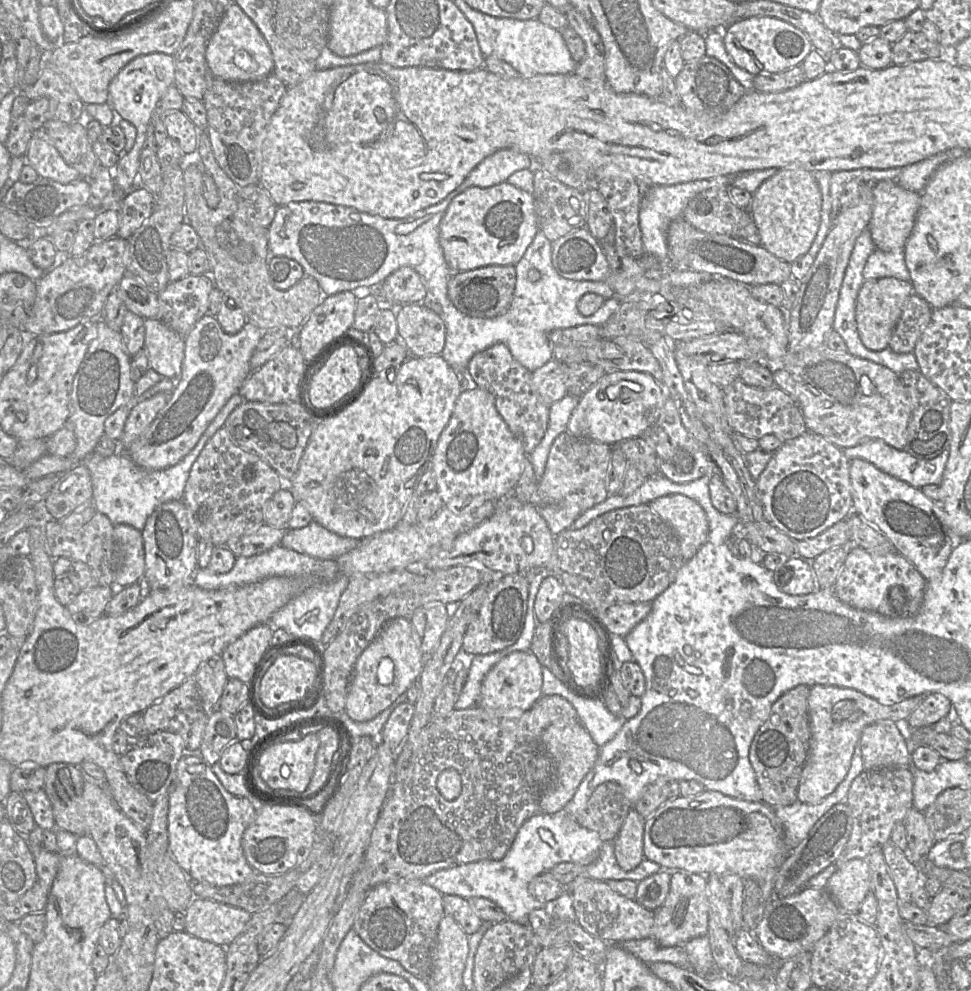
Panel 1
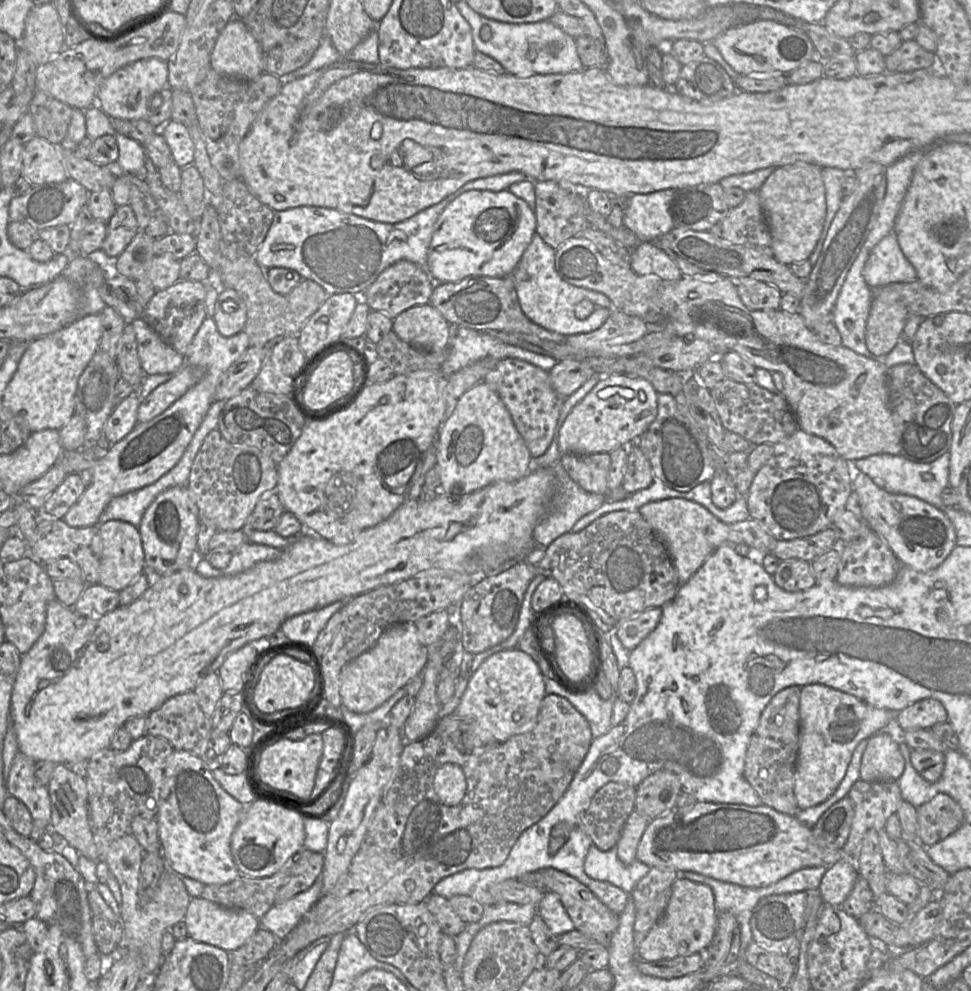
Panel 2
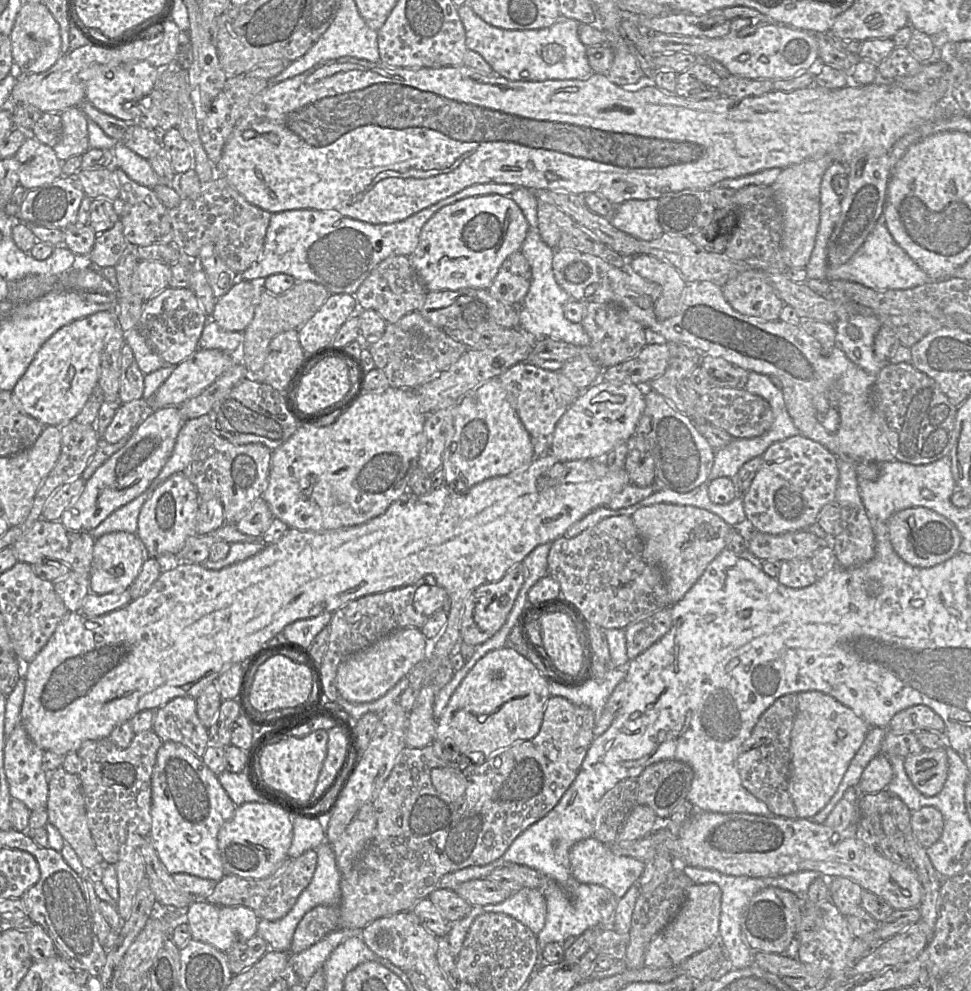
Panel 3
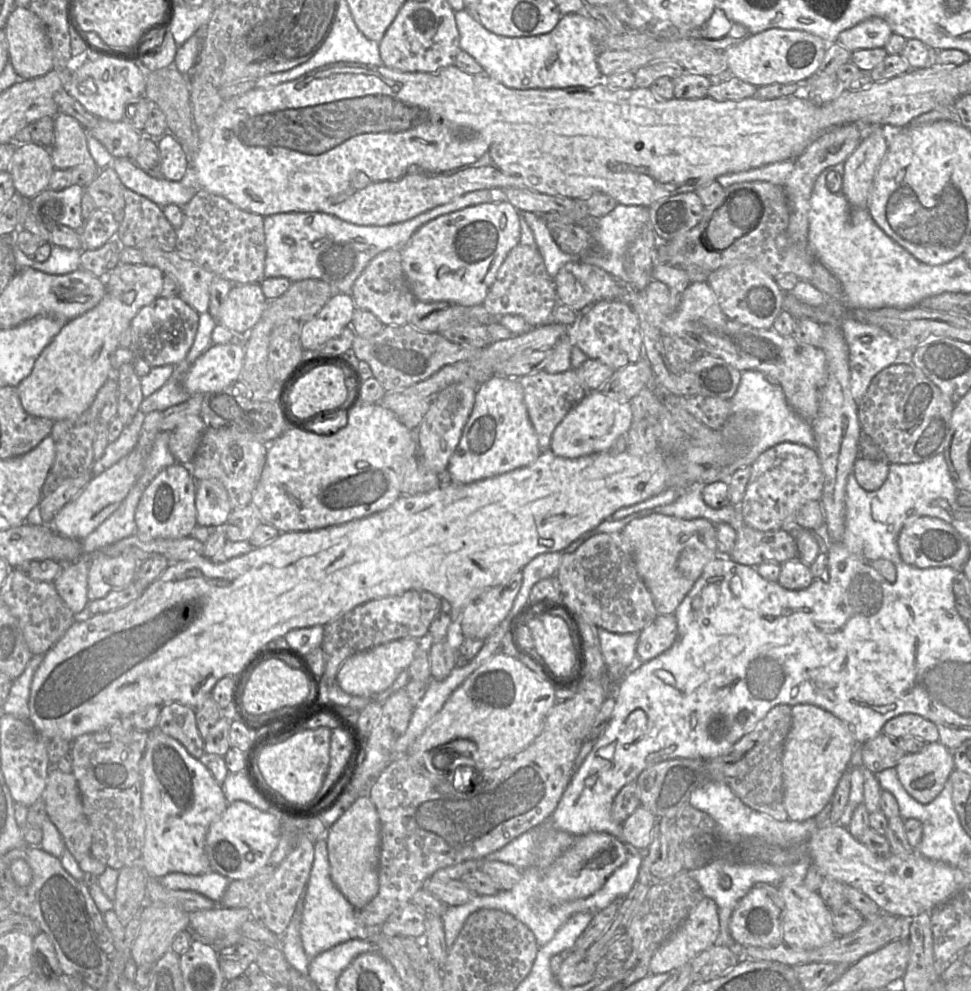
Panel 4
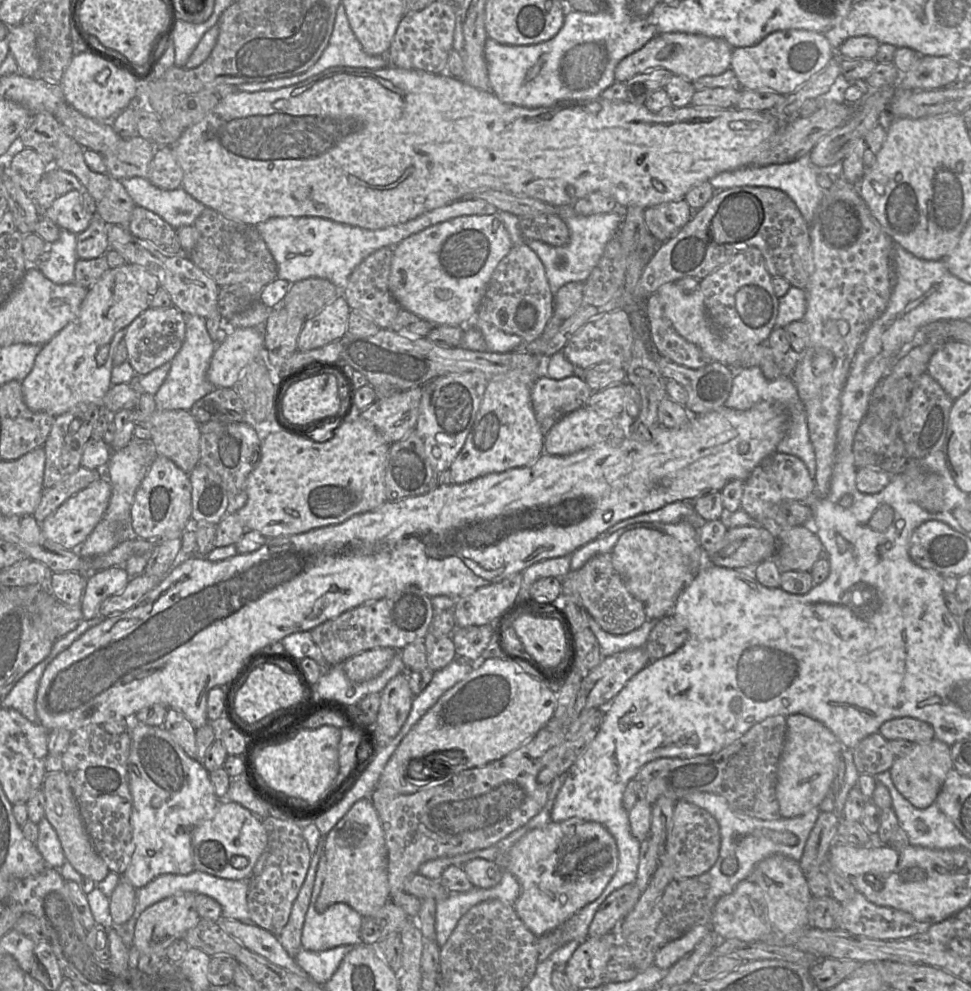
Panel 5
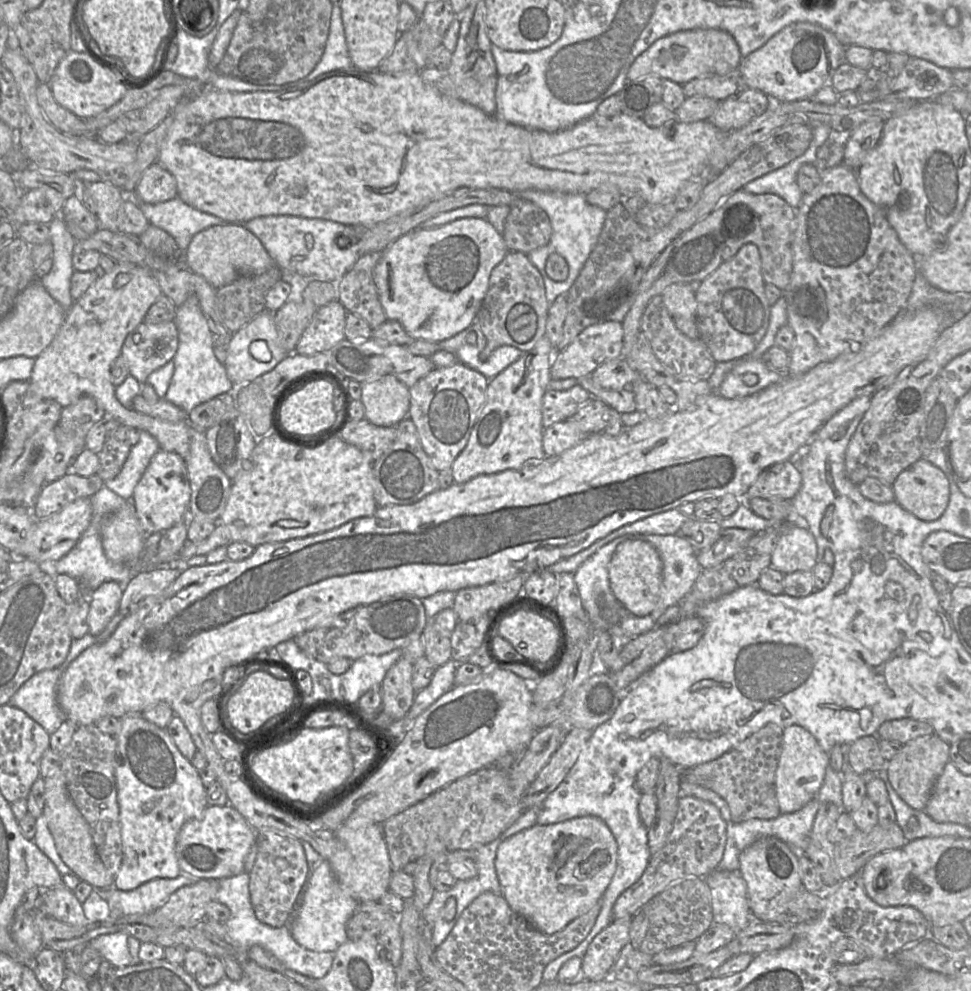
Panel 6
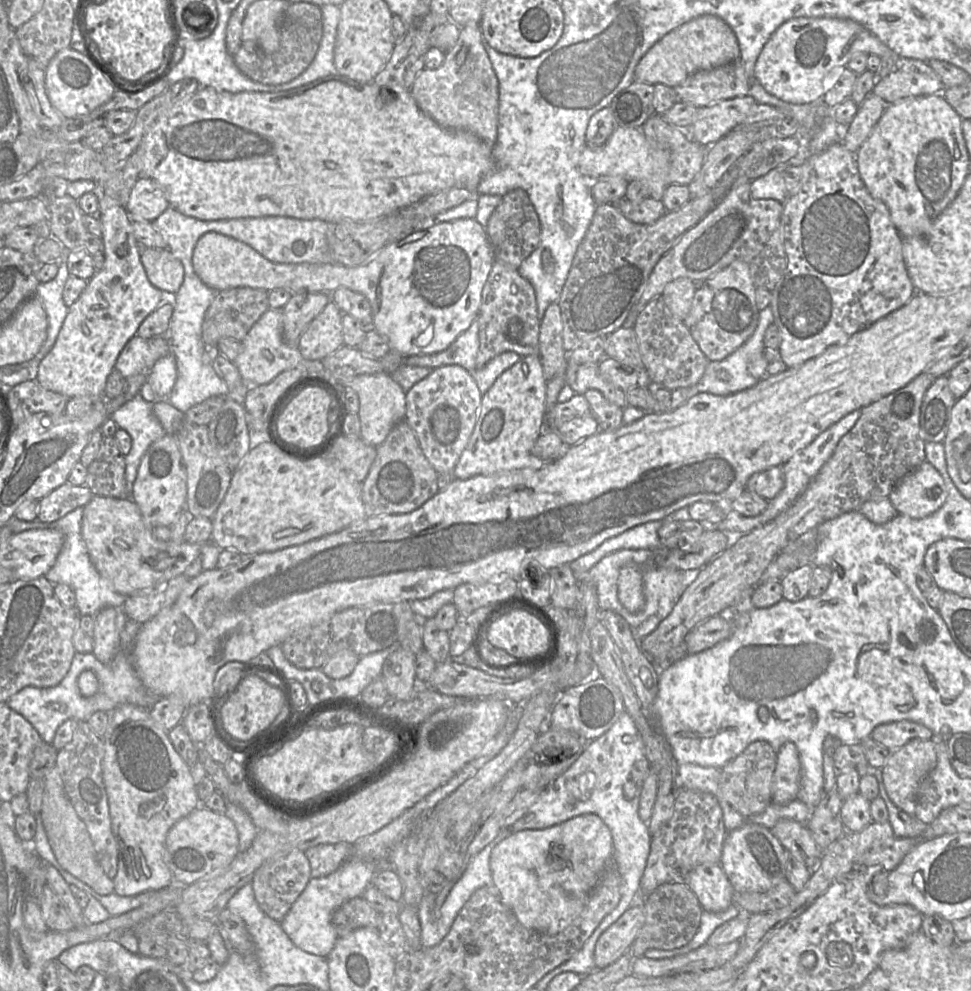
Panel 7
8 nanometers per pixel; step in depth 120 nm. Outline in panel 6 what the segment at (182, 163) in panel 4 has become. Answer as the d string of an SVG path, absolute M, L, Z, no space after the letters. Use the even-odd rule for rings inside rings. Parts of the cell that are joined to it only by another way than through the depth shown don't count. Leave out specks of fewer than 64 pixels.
M158 161L142 174L135 188L135 197L149 204L166 202L177 197L175 177Z

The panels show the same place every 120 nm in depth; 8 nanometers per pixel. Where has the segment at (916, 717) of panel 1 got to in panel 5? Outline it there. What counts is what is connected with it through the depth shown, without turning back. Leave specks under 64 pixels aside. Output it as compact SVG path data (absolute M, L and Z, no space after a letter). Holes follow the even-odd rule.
M911 717L886 721L878 732L888 741L903 739L918 744L935 739L935 732L930 724Z

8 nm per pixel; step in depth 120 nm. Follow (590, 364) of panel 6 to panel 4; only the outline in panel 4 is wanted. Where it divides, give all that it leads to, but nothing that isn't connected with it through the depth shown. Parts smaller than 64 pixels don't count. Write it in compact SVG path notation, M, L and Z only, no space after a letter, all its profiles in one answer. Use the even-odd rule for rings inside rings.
M602 300L592 304L579 313L578 320L568 329L567 335L571 346L577 346L589 359L596 359L613 370L637 362L643 357L643 340L636 313L625 302Z

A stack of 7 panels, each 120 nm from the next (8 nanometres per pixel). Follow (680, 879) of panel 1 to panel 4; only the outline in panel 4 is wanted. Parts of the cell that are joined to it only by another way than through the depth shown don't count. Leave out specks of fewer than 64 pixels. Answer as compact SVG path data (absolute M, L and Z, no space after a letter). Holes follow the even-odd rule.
M708 897L697 904L680 927L655 951L651 957L649 971L652 974L671 973L711 947L719 935L718 908L714 900Z

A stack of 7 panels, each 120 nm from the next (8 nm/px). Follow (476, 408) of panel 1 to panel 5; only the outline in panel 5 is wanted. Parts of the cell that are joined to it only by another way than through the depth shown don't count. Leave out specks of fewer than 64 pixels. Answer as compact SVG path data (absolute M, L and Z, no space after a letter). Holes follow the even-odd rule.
M509 373L487 382L475 422L449 468L452 483L462 484L490 473L524 467L543 453L545 435L531 401L531 388L537 378L536 373Z

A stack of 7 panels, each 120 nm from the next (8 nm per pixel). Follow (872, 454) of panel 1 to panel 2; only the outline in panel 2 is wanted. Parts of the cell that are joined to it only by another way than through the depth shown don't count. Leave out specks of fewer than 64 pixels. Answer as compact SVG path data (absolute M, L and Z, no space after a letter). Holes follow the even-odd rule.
M946 452L929 463L916 463L902 455L891 454L876 454L849 463L851 467L854 463L857 472L866 474L877 486L889 493L909 495L923 501L924 498L928 500L935 497L936 503L940 504L941 493L949 486L949 462L950 454Z

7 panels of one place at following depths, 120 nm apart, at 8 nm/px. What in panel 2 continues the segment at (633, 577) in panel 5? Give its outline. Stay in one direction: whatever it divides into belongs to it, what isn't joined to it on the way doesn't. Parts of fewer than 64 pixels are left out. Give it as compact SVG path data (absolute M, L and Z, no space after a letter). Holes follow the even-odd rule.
M685 498L651 501L641 506L638 511L664 542L677 570L679 586L685 584L712 552L723 544L745 543L750 548L771 553L777 542L758 520L748 518L725 524L701 504Z

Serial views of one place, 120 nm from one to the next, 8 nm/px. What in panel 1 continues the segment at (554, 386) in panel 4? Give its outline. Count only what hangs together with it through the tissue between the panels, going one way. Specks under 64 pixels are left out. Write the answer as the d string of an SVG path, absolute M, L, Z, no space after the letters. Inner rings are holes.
M496 343L489 348L476 353L469 361L466 370L468 380L474 386L487 390L495 400L495 406L510 431L521 444L524 452L529 455L543 439L549 421L550 405L546 404L532 386L532 372L515 360L508 347Z

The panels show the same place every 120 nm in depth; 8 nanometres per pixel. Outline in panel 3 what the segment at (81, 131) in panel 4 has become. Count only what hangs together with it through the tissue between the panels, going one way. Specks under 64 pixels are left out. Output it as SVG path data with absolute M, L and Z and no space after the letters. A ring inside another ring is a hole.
M70 107L60 113L62 135L53 147L58 159L65 162L73 156L82 156L90 148L88 118L79 107Z

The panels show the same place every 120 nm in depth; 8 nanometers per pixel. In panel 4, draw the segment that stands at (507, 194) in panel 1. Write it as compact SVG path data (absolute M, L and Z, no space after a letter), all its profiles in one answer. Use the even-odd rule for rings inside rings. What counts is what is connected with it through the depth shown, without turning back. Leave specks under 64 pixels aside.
M507 200L482 203L438 216L421 226L400 249L402 268L419 302L482 304L497 271L520 240L520 212Z

